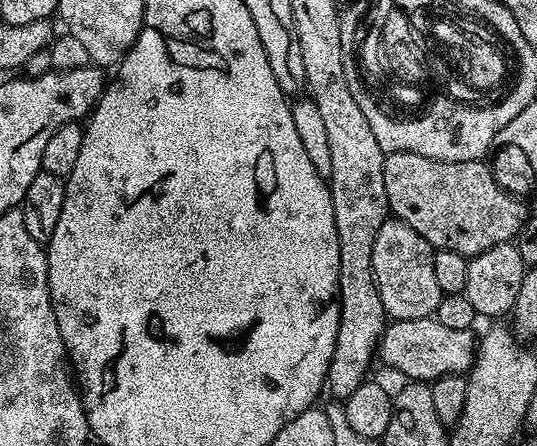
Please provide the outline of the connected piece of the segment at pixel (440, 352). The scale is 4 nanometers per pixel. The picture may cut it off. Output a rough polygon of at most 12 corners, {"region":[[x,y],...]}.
{"region":[[435,315],[392,320],[379,363],[412,382],[467,373],[477,337]]}

